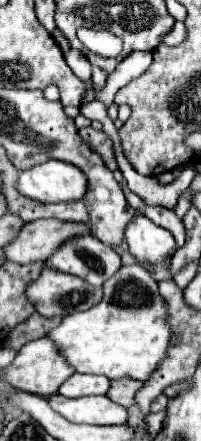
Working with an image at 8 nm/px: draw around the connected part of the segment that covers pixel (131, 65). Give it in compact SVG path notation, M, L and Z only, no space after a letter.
M135 52L135 54L131 54L129 58L125 58L125 60L109 74L107 86L105 86L103 92L97 92L97 98L101 98L107 106L113 104L115 92L117 92L123 84L127 84L127 82L131 82L135 76L139 76L149 64L151 64L151 54L149 54L149 52Z

